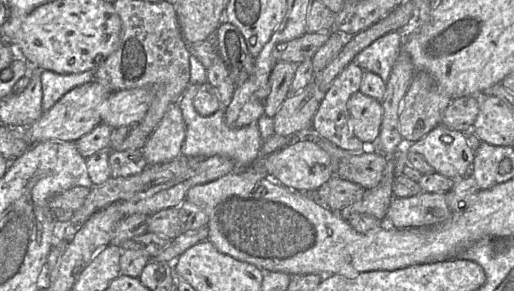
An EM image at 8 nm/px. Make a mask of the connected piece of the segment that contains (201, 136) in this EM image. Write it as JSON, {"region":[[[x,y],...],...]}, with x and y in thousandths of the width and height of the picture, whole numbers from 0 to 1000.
{"region":[[[368,289],[346,354],[362,436],[362,467],[352,529],[372,543],[407,543],[418,533],[442,540],[457,557],[461,581],[475,581],[494,560],[506,536],[510,474],[500,419],[465,443],[449,443],[438,423],[438,371],[428,371],[414,395],[391,399],[375,361],[375,344],[389,292]]]}

